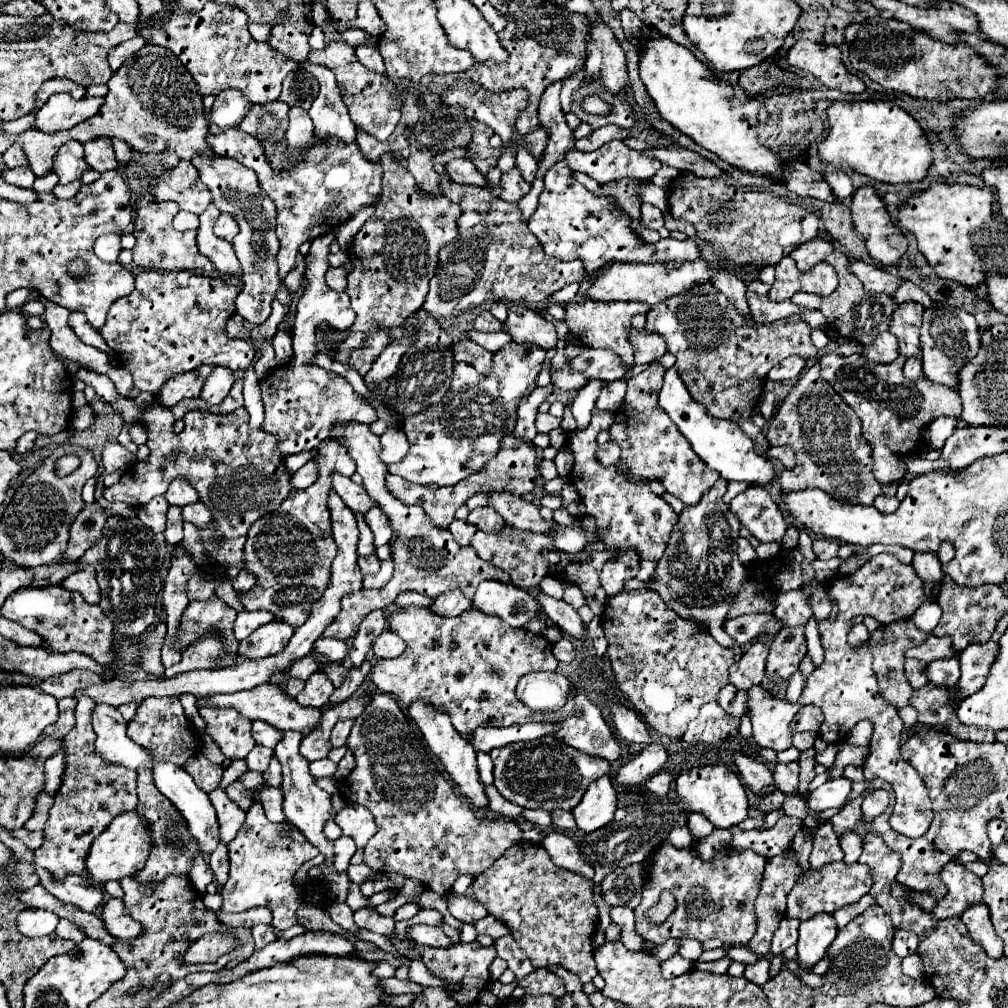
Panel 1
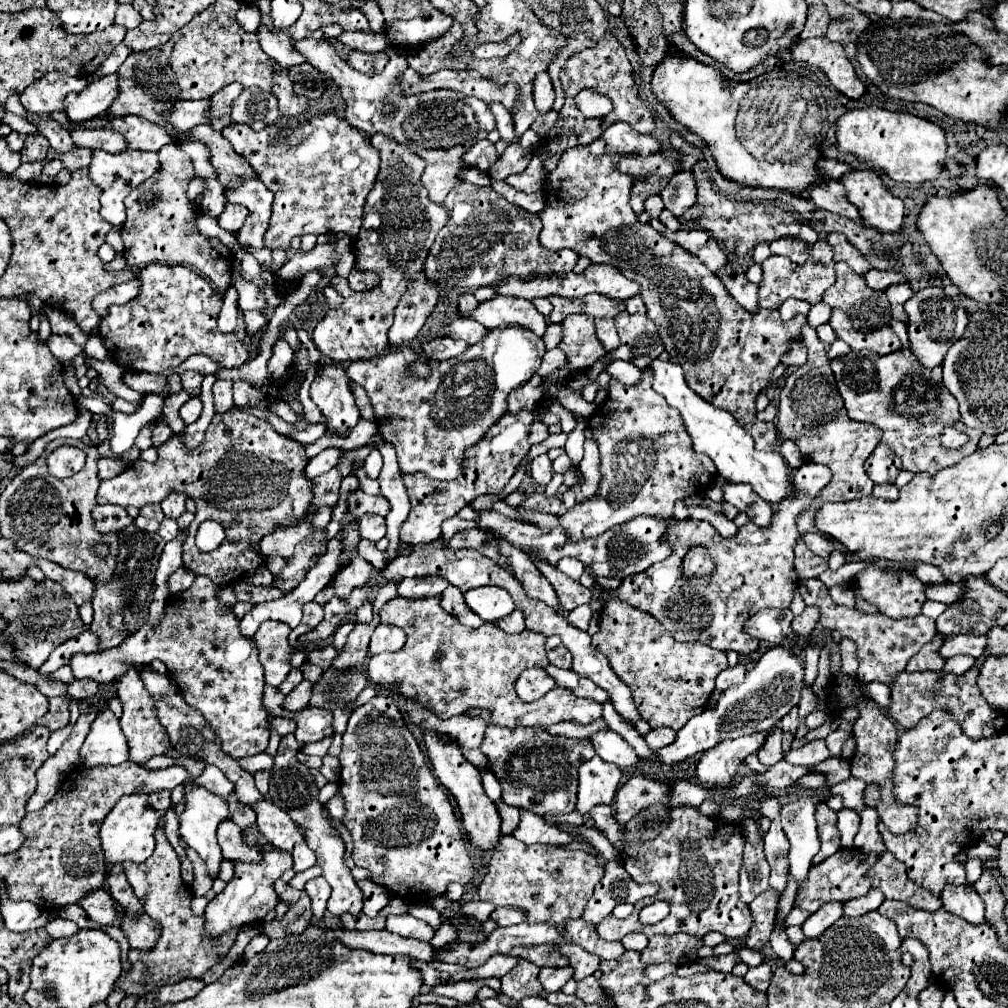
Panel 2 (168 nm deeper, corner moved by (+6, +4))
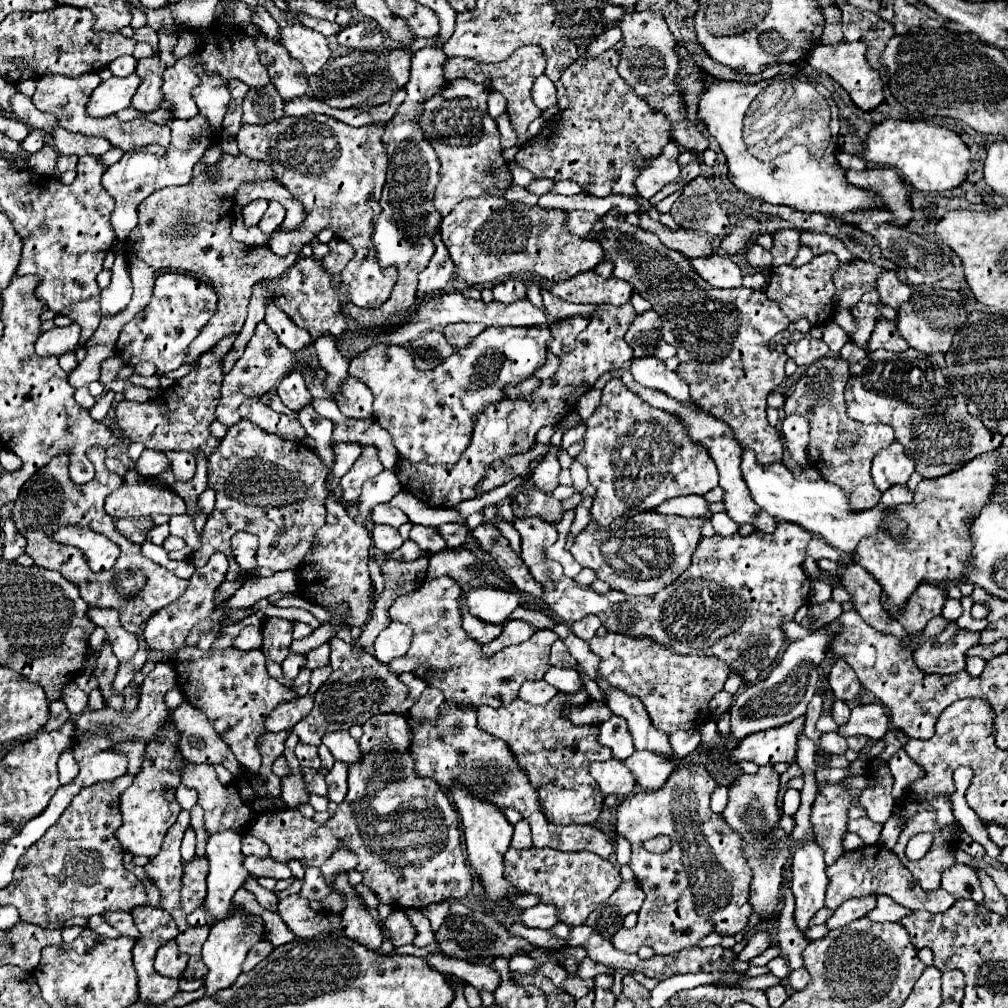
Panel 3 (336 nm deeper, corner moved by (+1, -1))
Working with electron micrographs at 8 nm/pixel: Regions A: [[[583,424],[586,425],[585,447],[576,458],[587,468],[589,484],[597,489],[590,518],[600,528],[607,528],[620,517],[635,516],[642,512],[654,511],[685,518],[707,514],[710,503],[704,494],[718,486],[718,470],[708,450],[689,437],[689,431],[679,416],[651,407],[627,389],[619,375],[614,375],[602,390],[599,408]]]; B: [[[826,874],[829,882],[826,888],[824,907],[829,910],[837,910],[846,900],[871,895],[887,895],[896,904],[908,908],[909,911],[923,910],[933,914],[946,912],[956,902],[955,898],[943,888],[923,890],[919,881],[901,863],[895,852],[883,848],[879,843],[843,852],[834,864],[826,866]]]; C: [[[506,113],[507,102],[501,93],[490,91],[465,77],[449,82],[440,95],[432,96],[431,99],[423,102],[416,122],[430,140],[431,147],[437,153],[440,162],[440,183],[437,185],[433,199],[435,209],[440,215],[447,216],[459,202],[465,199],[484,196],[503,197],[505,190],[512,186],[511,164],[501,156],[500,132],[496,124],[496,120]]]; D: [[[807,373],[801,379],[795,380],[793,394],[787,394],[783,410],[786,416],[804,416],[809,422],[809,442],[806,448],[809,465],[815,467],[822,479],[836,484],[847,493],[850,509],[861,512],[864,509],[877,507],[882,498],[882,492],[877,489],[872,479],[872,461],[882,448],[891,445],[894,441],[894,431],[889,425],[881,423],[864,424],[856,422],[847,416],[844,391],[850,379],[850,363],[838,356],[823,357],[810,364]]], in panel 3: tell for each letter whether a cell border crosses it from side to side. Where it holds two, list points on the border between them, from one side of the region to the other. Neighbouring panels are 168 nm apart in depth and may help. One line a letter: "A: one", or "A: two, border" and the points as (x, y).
A: two, border (703, 496), (698, 494), (675, 496), (665, 500), (653, 510)
B: one
C: two, border (489, 90), (487, 110), (488, 114), (495, 121)
D: one

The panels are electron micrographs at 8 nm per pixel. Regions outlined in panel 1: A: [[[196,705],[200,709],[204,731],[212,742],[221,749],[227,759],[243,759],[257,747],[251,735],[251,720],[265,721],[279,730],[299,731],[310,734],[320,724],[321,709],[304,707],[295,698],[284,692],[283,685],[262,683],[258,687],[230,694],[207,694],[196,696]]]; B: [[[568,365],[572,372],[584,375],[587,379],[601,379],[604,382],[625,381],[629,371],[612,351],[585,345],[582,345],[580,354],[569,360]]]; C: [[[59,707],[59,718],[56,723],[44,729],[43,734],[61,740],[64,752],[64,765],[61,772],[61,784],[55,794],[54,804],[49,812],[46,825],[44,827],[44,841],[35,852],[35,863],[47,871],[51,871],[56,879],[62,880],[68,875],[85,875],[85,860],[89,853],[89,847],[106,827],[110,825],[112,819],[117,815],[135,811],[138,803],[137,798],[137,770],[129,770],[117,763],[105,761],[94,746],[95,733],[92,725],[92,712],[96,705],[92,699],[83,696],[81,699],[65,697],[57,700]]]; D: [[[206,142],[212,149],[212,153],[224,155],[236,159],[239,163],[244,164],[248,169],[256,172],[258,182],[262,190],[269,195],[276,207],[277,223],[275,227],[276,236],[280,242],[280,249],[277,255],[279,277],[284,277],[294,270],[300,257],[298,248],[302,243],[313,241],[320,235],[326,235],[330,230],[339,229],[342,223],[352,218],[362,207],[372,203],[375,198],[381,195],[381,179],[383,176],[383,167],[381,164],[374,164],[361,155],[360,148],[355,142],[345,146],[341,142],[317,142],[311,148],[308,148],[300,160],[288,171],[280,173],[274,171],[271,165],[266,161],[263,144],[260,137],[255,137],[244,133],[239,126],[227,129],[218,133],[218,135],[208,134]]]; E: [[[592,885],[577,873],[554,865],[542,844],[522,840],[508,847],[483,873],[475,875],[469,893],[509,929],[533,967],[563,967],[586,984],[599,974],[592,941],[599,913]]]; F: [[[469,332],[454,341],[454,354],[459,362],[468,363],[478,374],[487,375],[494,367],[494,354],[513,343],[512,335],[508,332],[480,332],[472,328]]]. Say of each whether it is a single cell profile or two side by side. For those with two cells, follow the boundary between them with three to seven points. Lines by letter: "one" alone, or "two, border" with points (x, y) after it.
A: two, border (200, 709), (203, 706), (234, 709), (240, 715), (250, 720)
B: one
C: two, border (77, 699), (74, 707), (74, 723), (61, 740)
D: one
E: one
F: two, border (464, 336), (479, 344), (494, 353)

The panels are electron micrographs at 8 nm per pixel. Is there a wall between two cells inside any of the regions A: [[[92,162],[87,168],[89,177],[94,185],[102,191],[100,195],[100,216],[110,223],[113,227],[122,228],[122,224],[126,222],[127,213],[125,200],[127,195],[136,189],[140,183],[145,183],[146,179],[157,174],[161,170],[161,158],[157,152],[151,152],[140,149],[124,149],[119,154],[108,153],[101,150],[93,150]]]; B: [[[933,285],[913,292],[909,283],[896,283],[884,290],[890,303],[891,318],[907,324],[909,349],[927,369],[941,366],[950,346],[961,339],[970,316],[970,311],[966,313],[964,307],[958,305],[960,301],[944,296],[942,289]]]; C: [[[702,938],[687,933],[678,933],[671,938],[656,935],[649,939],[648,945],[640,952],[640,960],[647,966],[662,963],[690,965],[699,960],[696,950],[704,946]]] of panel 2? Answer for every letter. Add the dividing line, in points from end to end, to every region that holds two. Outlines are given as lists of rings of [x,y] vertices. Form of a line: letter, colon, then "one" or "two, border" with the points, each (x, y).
A: one
B: two, border (913, 292), (902, 306), (907, 323)
C: one

